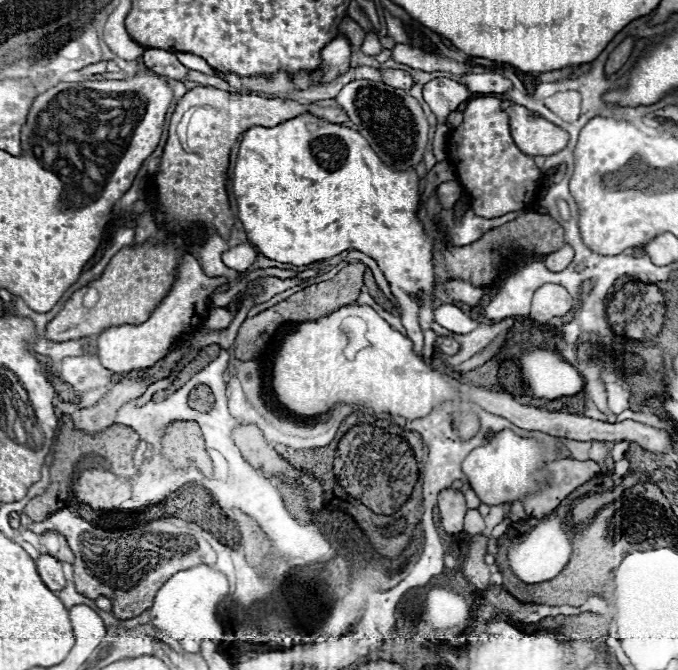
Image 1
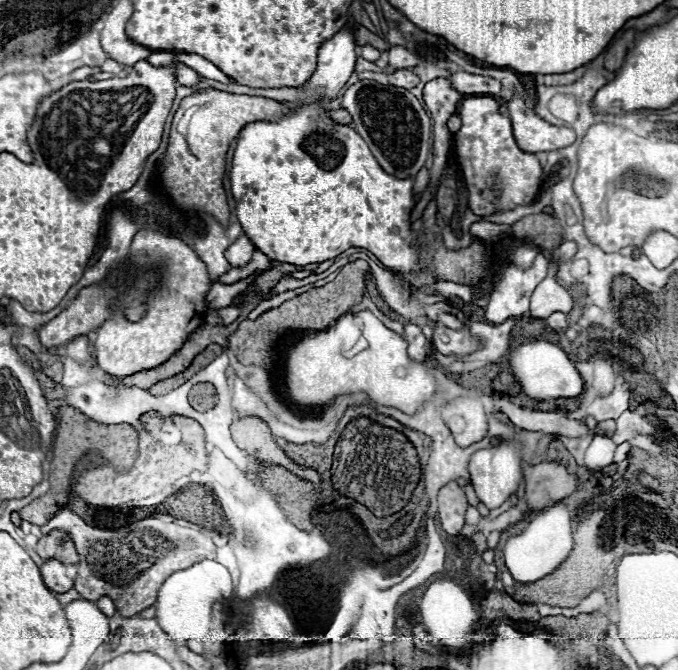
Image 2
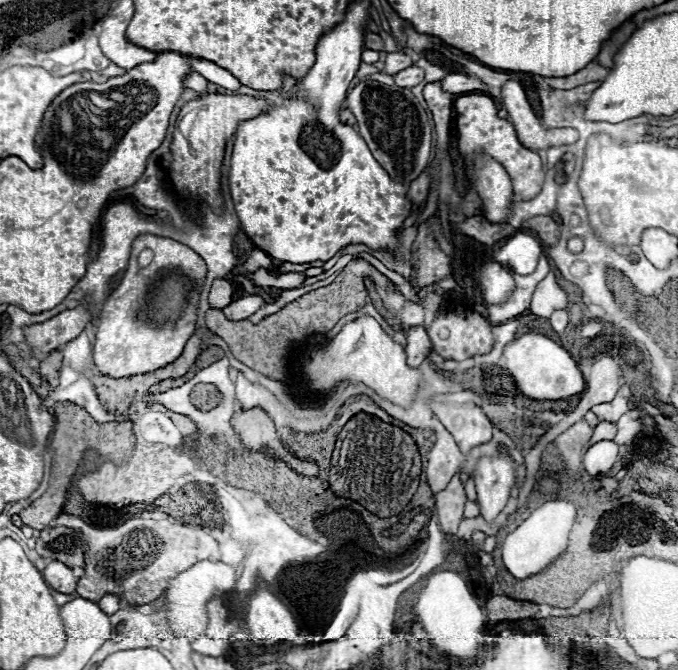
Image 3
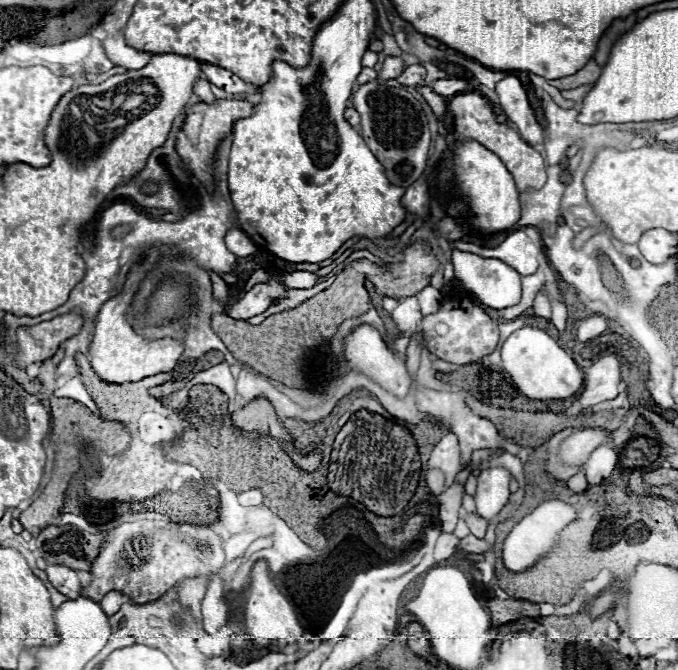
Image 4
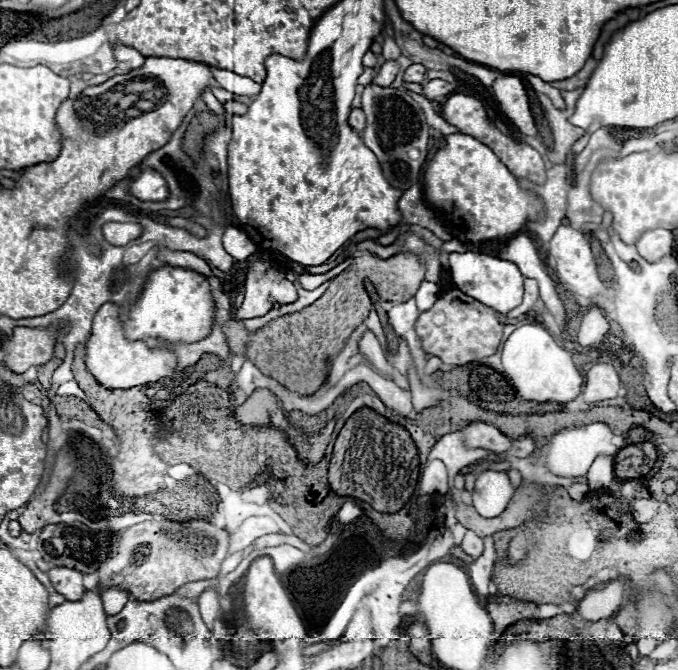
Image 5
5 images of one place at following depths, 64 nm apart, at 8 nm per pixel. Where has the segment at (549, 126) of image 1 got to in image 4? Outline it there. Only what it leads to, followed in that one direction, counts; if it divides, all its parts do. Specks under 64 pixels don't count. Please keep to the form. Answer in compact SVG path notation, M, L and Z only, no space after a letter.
M508 76L496 84L496 94L500 98L500 106L506 112L508 120L518 128L520 136L528 144L540 144L544 142L544 132L540 124L534 118L534 112L528 104L526 90L522 88L520 80L516 76Z

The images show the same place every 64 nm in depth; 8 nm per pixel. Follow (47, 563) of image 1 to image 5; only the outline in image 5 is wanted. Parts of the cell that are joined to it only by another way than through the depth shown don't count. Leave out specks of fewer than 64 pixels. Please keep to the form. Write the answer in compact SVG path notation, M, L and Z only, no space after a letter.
M52 568L48 572L52 586L58 594L62 594L66 600L80 600L86 592L82 584L82 574L70 568Z

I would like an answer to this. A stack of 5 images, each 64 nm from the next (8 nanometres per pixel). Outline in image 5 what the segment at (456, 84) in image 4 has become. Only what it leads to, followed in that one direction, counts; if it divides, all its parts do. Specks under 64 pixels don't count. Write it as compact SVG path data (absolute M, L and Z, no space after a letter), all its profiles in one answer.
M430 80L428 84L424 82L422 84L422 96L426 96L428 100L436 100L436 98L442 98L442 96L448 96L450 92L454 92L456 86L446 82L446 80Z

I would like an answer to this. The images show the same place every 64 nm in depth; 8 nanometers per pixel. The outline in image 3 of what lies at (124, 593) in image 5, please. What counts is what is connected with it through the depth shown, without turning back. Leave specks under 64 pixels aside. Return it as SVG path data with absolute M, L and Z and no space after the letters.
M106 594L106 596L98 602L98 606L102 608L102 612L106 612L108 616L112 616L114 612L118 612L118 610L120 610L122 600L120 600L118 596L114 596L114 594Z

